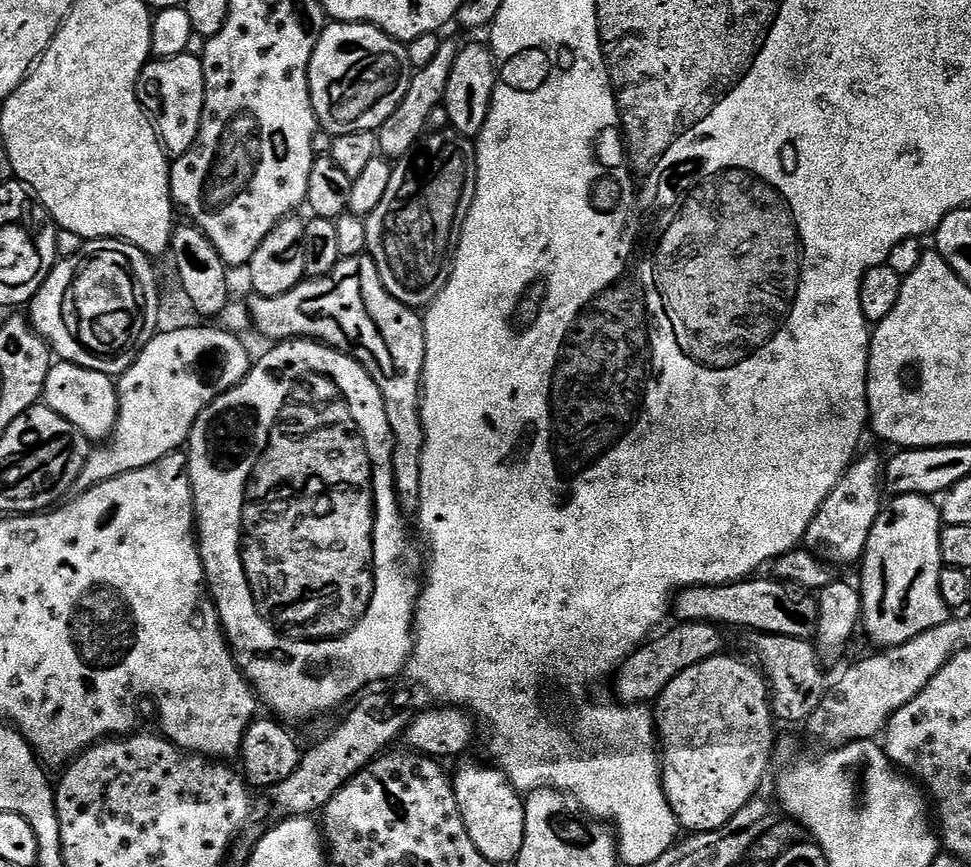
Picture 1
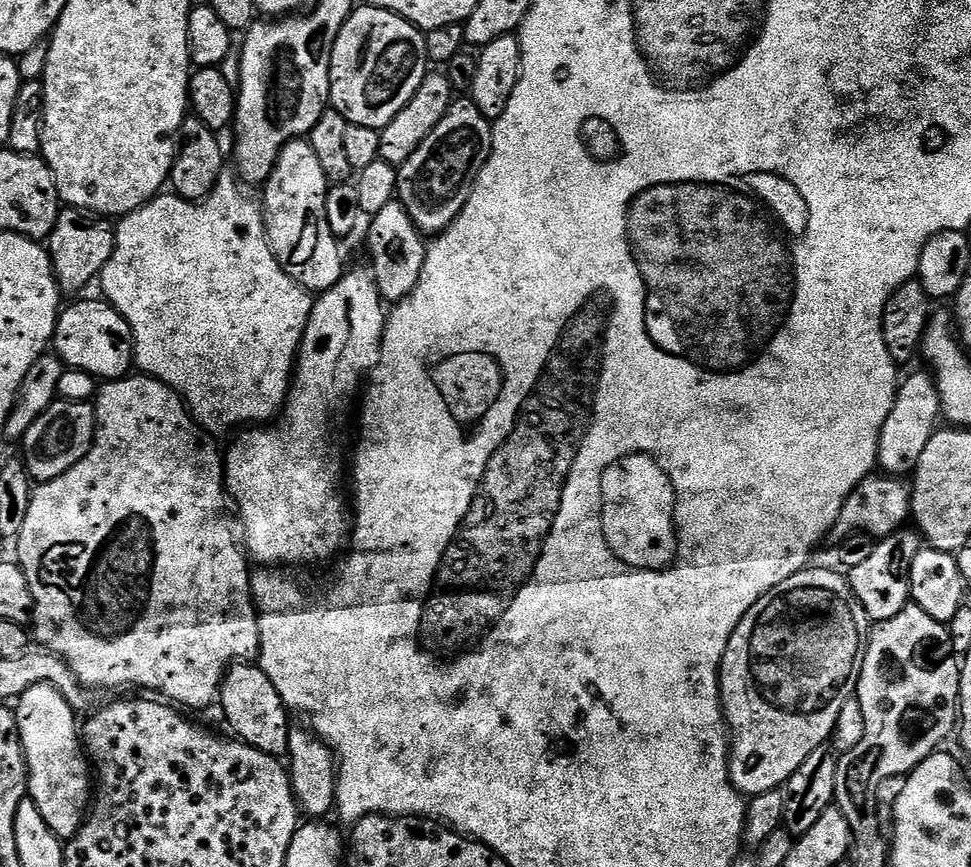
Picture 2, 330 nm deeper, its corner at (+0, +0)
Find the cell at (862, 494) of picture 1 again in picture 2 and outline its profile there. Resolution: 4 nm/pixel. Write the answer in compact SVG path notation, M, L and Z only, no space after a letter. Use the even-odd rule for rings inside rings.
M927 371L924 372L916 372L913 376L906 377L905 380L903 377L902 383L897 387L894 410L890 410L890 418L886 418L886 426L882 428L882 434L878 442L876 462L881 473L901 478L915 473L918 458L922 458L922 450L926 450L926 442L930 442L930 438L938 431L939 424L936 423L941 423L942 420L938 386L935 379Z

